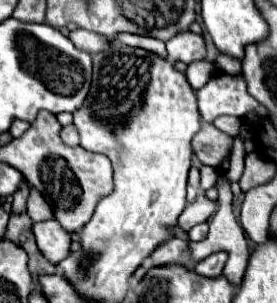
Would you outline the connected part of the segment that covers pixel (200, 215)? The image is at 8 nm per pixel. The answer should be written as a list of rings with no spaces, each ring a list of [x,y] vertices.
[[[200,194],[192,204],[188,204],[184,208],[182,216],[178,218],[178,226],[184,232],[188,232],[188,228],[192,228],[192,226],[196,226],[200,222],[206,222],[212,216],[212,212],[216,212],[216,206],[218,206],[216,202],[208,200],[204,194]]]

